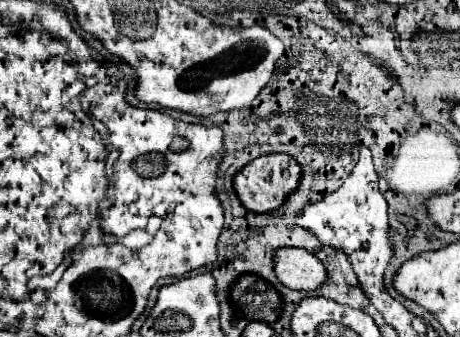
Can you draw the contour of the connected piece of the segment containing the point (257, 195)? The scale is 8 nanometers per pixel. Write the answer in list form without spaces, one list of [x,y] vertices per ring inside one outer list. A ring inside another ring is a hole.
[[[276,153],[276,155],[262,155],[252,163],[248,163],[234,177],[234,187],[246,209],[256,213],[272,213],[278,207],[282,207],[288,195],[300,187],[300,179],[302,179],[302,167],[298,165],[298,161],[290,155]]]

